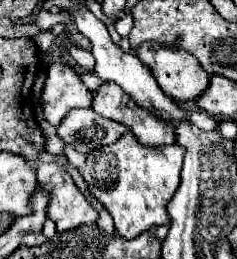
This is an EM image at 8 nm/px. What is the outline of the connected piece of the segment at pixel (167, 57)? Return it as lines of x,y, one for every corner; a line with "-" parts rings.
145,42
141,44
139,52
137,52
137,58
149,66
151,74
155,76
157,84
161,86
161,90
177,100
177,102
191,102
195,98
199,98
199,94
205,92
205,88
209,86
209,74
203,70
203,66
199,66
199,62
187,54
185,50
179,50
179,48
171,48
171,46
165,46
165,44
157,44
157,42

